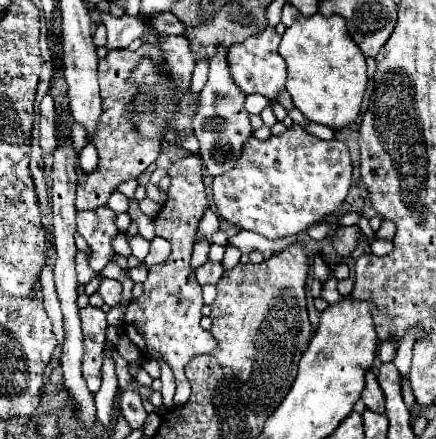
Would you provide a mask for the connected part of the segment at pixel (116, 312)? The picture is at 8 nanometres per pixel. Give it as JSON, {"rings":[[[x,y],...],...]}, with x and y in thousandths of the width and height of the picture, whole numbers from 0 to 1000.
{"rings":[[[294,690],[275,692],[275,695],[268,695],[266,699],[257,699],[243,713],[245,738],[273,743],[273,738],[278,736],[278,729],[284,729],[291,695]]]}

